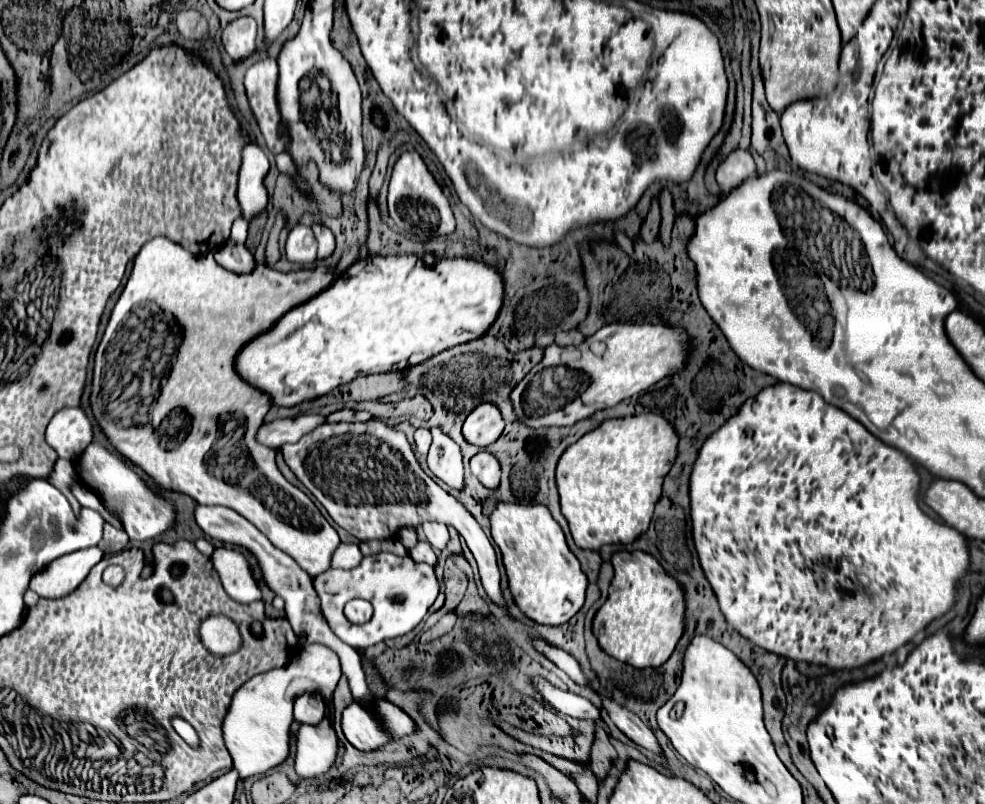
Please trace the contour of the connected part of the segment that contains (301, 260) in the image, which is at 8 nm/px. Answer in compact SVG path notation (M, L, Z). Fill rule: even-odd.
M296 225L286 241L286 257L290 263L308 265L316 261L316 239L312 229L306 225Z

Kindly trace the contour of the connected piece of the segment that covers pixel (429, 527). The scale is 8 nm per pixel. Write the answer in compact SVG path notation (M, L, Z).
M424 523L424 535L434 549L444 549L448 543L448 529L442 523Z

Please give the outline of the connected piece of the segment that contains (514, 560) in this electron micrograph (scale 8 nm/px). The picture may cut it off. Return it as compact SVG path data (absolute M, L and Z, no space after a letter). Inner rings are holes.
M502 501L496 505L496 509L490 515L490 527L492 527L492 539L496 541L496 545L502 551L502 563L504 563L504 569L508 575L510 593L514 595L514 601L520 607L520 611L526 617L534 619L536 623L544 623L544 625L562 625L570 617L574 617L580 611L580 607L584 605L588 579L582 573L580 561L576 559L576 555L568 549L566 537L564 537L560 525L550 515L548 507L544 507L542 503L526 505L526 503Z

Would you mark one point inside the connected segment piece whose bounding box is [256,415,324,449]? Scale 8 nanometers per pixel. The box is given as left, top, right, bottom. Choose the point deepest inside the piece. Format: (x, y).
(275, 434)

